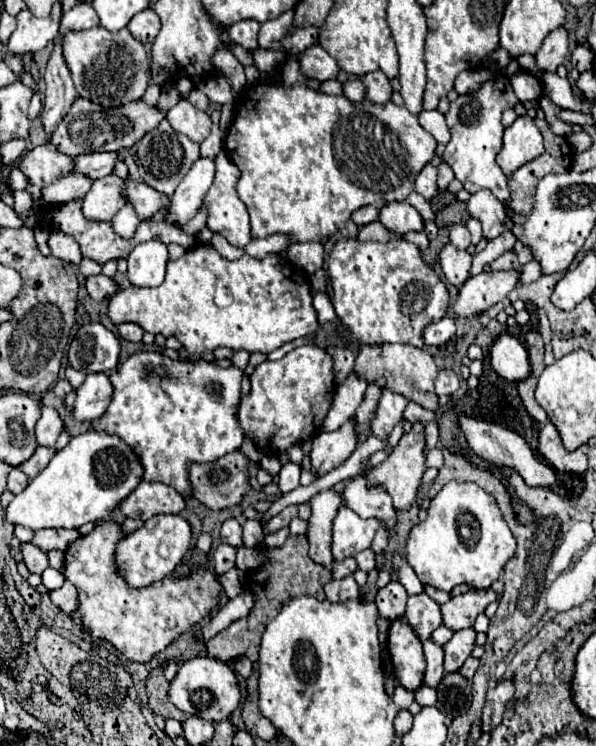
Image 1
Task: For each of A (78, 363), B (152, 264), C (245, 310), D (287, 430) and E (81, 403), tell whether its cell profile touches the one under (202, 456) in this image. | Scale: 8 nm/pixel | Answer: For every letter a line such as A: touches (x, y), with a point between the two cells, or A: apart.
A: touches (116, 367)
B: apart
C: touches (197, 357)
D: touches (238, 418)
E: touches (108, 400)

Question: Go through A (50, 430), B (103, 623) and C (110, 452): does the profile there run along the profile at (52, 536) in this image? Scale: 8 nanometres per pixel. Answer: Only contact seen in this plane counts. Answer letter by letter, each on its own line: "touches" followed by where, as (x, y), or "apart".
A: apart
B: touches (71, 543)
C: touches (55, 527)

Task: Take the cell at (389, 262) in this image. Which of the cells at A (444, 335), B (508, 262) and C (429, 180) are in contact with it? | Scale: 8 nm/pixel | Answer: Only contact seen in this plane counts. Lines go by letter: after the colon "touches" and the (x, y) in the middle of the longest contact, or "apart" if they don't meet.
A: touches (426, 326)
B: apart
C: apart

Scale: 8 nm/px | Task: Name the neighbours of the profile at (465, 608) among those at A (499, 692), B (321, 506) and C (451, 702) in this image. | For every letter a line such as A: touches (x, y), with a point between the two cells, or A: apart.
A: apart
B: apart
C: apart

